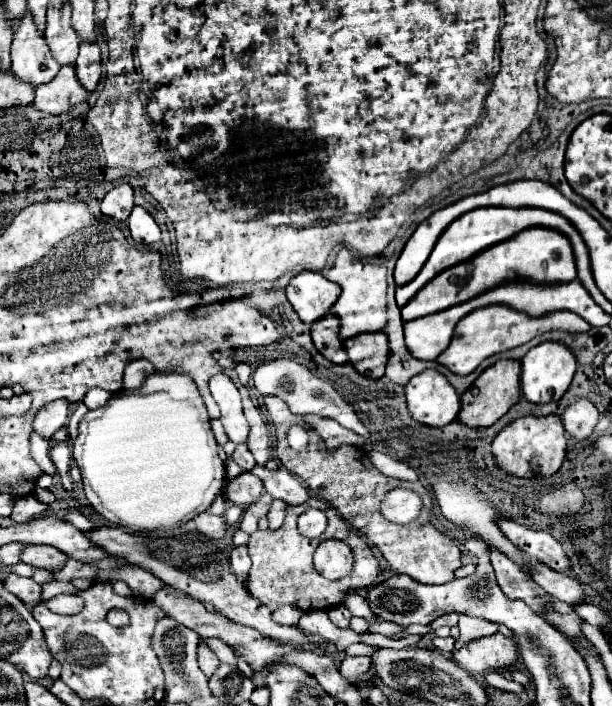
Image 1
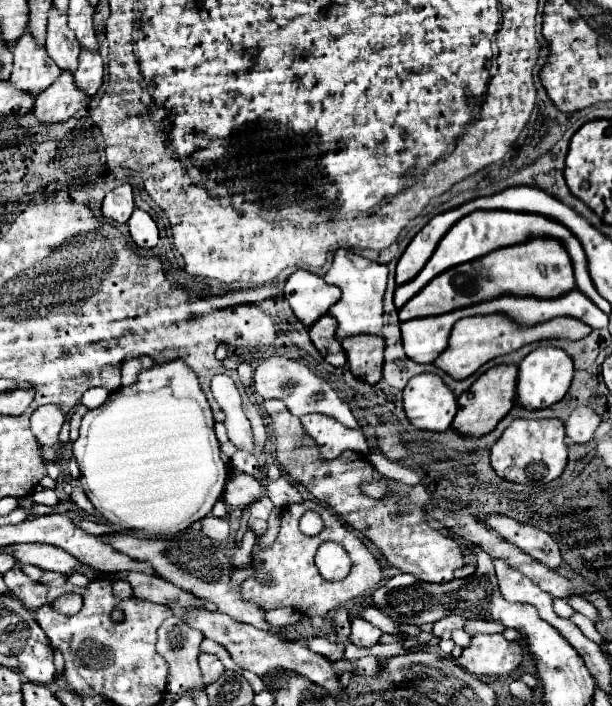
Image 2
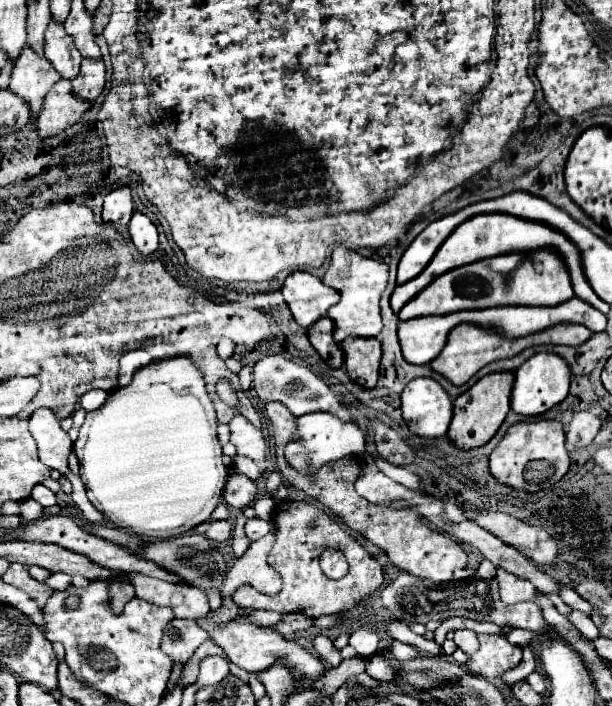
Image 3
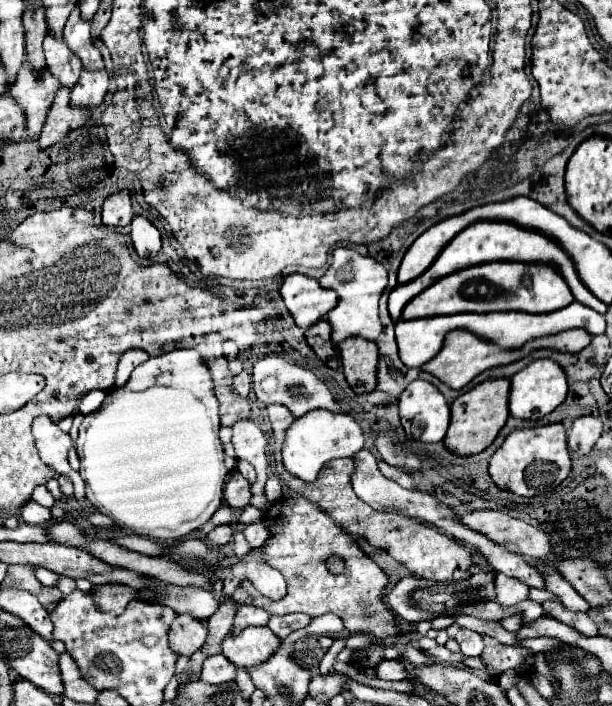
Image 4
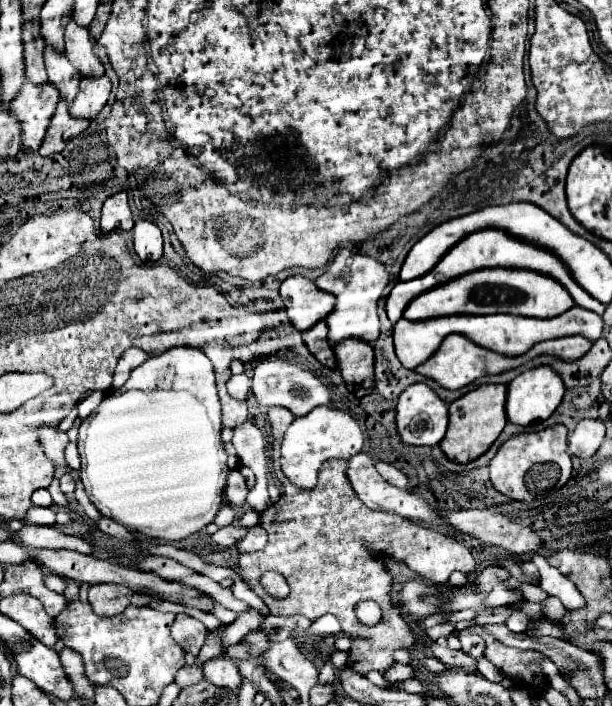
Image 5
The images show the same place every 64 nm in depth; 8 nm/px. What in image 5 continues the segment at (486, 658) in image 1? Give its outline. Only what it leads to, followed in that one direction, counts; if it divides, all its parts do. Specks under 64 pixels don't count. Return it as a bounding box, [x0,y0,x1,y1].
[470,626,544,686]

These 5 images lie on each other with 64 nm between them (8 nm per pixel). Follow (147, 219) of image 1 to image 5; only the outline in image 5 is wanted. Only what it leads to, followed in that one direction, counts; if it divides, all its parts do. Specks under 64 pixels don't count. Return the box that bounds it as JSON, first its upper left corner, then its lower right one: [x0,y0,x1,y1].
[134,220,162,262]

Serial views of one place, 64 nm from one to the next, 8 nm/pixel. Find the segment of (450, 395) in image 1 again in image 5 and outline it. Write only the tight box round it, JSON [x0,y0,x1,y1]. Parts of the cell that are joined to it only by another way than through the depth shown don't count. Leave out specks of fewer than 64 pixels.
[396,382,448,446]

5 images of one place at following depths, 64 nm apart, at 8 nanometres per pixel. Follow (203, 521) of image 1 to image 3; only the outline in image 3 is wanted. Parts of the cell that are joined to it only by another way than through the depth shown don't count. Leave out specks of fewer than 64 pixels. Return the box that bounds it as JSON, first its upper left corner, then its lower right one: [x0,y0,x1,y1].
[206,520,232,542]

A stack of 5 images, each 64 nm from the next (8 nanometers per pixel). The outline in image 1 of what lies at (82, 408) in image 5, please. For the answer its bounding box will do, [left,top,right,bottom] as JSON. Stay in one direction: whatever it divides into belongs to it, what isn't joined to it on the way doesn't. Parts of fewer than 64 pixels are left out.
[84,388,110,408]

